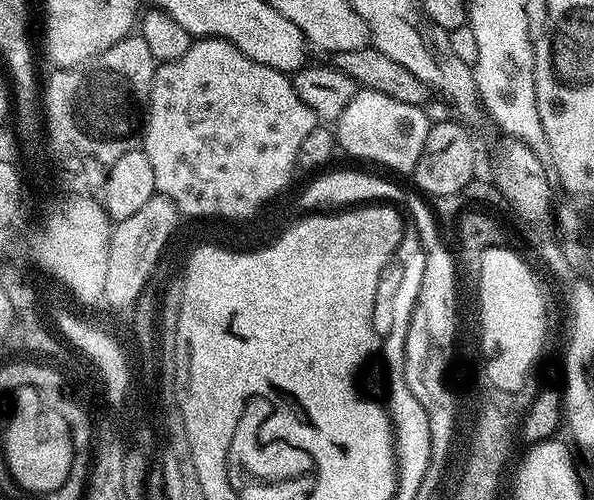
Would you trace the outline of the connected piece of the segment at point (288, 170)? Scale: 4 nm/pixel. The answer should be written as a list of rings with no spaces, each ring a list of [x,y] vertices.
[[[198,37],[191,42],[188,53],[184,53],[184,57],[173,59],[172,61],[161,64],[161,66],[155,70],[154,84],[150,90],[150,102],[144,112],[144,130],[140,135],[140,149],[148,157],[148,162],[152,165],[152,173],[156,176],[156,192],[161,194],[163,191],[166,191],[166,194],[173,195],[174,202],[180,203],[183,208],[186,208],[186,211],[219,212],[219,214],[229,215],[246,214],[247,211],[251,211],[251,208],[256,207],[257,203],[261,203],[262,199],[265,199],[267,195],[275,194],[278,197],[283,194],[282,190],[284,190],[290,183],[290,174],[292,174],[293,171],[296,171],[296,168],[298,167],[298,150],[300,149],[300,144],[304,141],[304,137],[308,137],[308,133],[312,133],[314,127],[319,126],[319,123],[320,120],[318,116],[312,113],[312,109],[308,109],[308,105],[304,105],[304,101],[296,93],[291,76],[287,74],[287,72],[277,71],[263,63],[257,63],[254,59],[248,58],[248,56],[240,49],[236,49],[236,45],[234,43],[229,43],[227,39],[208,39],[205,37]]]

